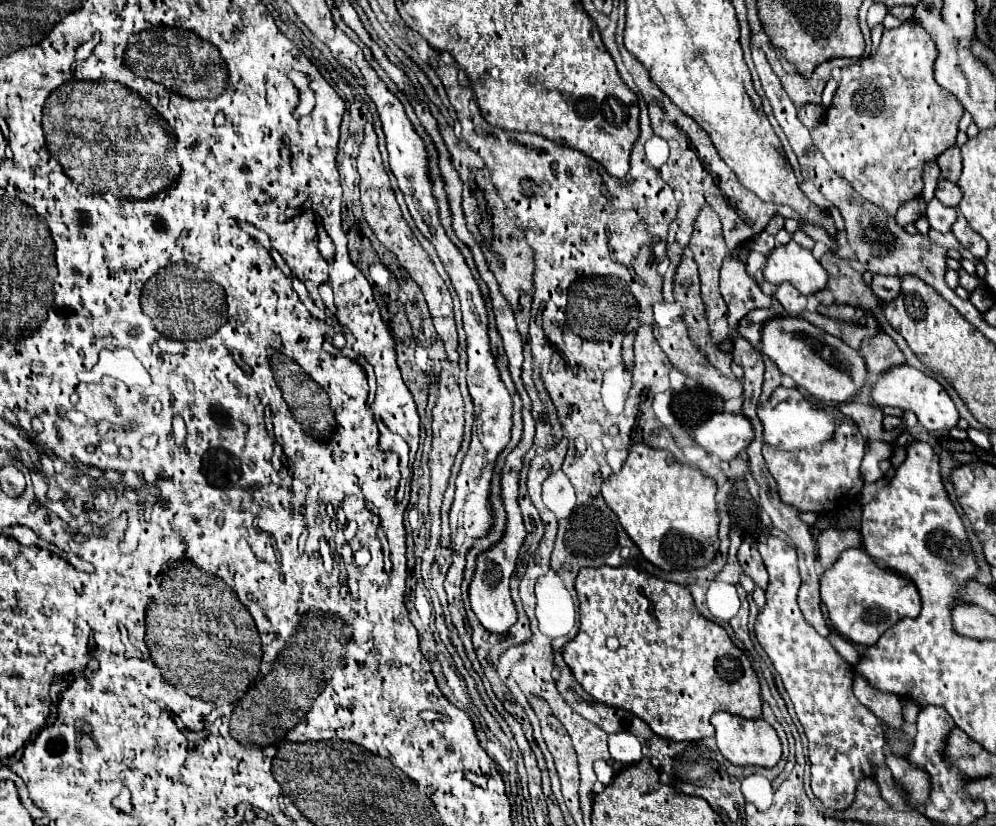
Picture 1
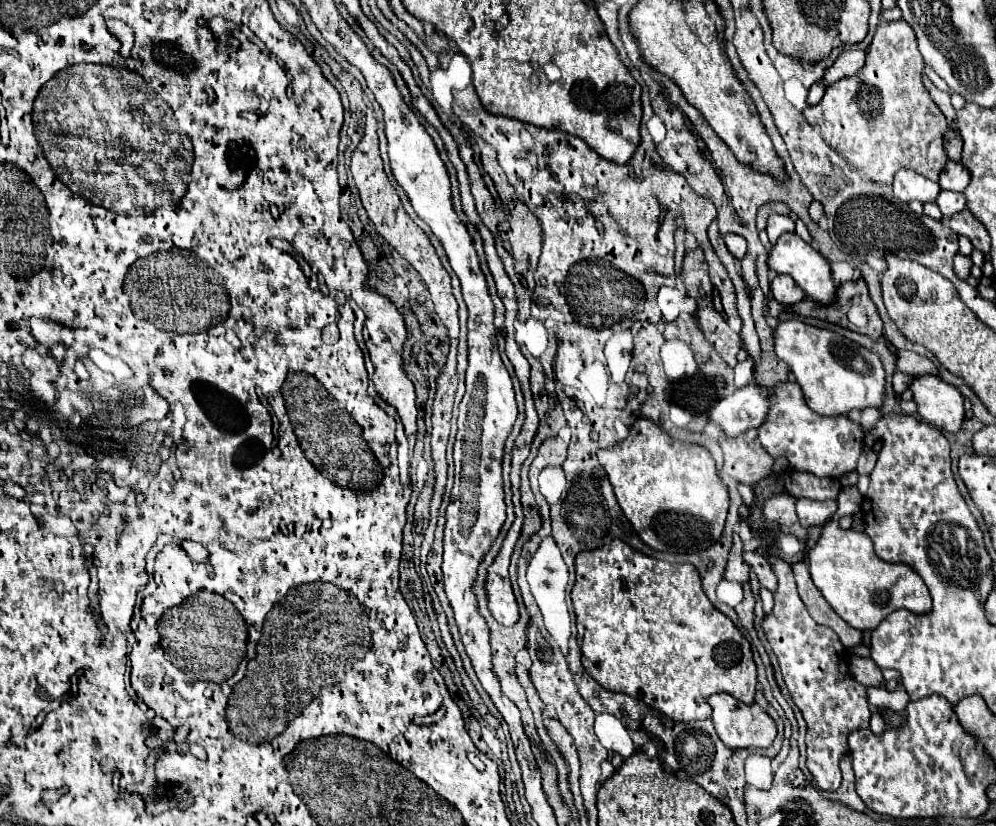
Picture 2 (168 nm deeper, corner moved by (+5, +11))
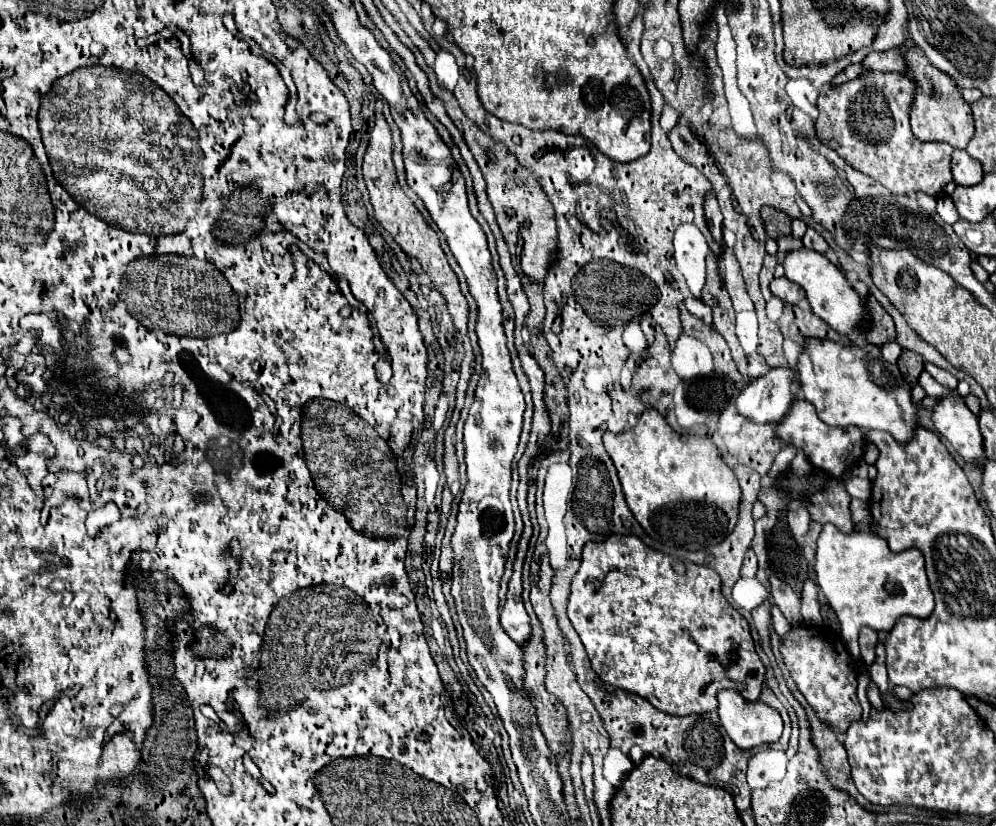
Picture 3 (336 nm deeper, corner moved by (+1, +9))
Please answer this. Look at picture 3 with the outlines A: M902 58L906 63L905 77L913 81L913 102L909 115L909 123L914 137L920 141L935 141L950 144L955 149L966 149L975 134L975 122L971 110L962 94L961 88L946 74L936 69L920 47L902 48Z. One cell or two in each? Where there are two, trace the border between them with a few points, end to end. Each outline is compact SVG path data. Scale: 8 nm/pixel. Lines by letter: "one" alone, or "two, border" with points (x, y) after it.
A: one

